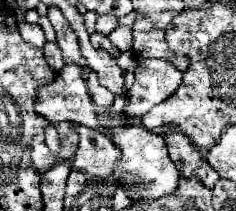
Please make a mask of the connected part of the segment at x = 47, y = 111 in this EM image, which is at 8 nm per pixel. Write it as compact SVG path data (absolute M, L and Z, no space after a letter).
M64 66L56 74L54 84L38 90L36 112L50 122L80 122L108 138L112 136L108 128L100 125L94 114L94 104L84 84L84 68L80 66Z

